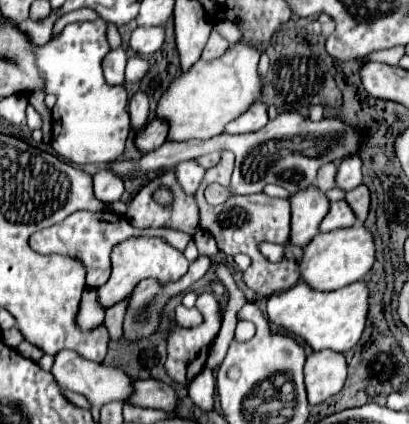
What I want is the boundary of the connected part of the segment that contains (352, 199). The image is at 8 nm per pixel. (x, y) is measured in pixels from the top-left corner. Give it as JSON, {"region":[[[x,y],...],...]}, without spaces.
{"region":[[[359,185],[359,187],[351,189],[351,191],[347,191],[345,201],[353,209],[359,223],[367,219],[367,213],[369,213],[369,189],[365,185]]]}

